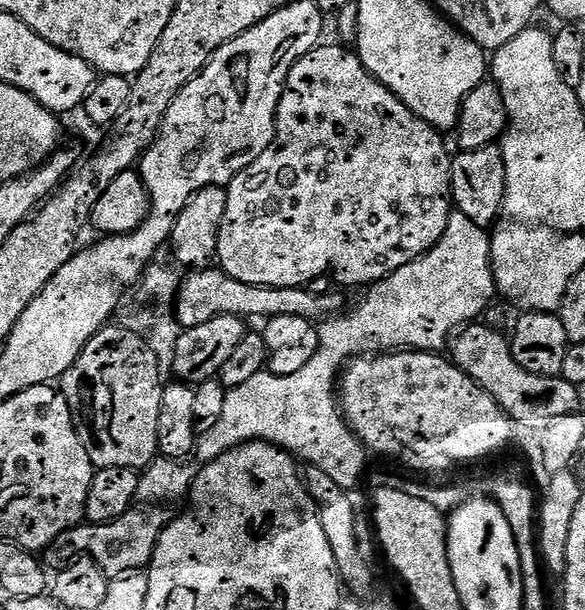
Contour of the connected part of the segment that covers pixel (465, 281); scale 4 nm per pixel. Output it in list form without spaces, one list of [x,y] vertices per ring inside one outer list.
[[[454,212],[450,216],[442,240],[438,240],[434,248],[430,248],[421,258],[407,262],[381,282],[369,285],[366,292],[368,295],[352,311],[349,309],[347,312],[341,312],[327,319],[319,327],[320,347],[318,352],[314,352],[314,360],[310,360],[306,368],[294,372],[294,376],[278,376],[265,372],[253,376],[251,380],[246,380],[246,384],[238,384],[238,388],[228,391],[226,405],[222,407],[222,416],[214,423],[214,428],[197,437],[194,461],[156,457],[140,474],[137,499],[144,504],[168,504],[164,502],[172,502],[183,494],[185,497],[191,491],[193,482],[196,481],[198,467],[201,468],[218,460],[218,456],[243,446],[246,442],[271,442],[273,446],[288,451],[301,463],[322,468],[322,472],[326,472],[326,476],[330,476],[330,480],[334,480],[338,488],[346,492],[355,491],[355,486],[359,484],[360,477],[364,474],[366,447],[349,426],[337,397],[338,379],[344,367],[355,359],[375,356],[381,352],[406,349],[443,351],[443,346],[445,345],[445,349],[449,345],[450,339],[461,327],[475,323],[492,305],[498,294],[496,273],[492,270],[492,240],[489,231],[485,227],[474,224],[470,216]]]

